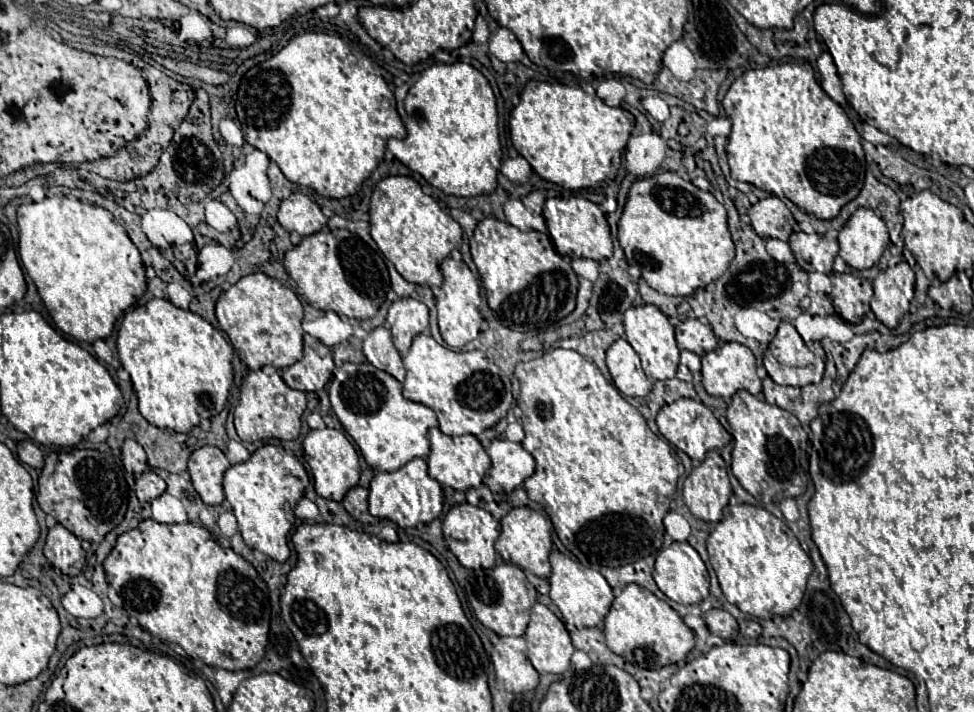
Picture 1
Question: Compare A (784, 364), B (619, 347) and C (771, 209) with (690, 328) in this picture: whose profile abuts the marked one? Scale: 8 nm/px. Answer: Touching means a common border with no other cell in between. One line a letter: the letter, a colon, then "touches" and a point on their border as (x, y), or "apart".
A: apart
B: apart
C: apart

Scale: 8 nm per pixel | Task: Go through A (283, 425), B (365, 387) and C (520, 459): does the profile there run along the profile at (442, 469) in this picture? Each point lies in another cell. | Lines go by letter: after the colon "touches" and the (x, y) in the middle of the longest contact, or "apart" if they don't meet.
A: apart
B: touches (429, 440)
C: touches (489, 466)

